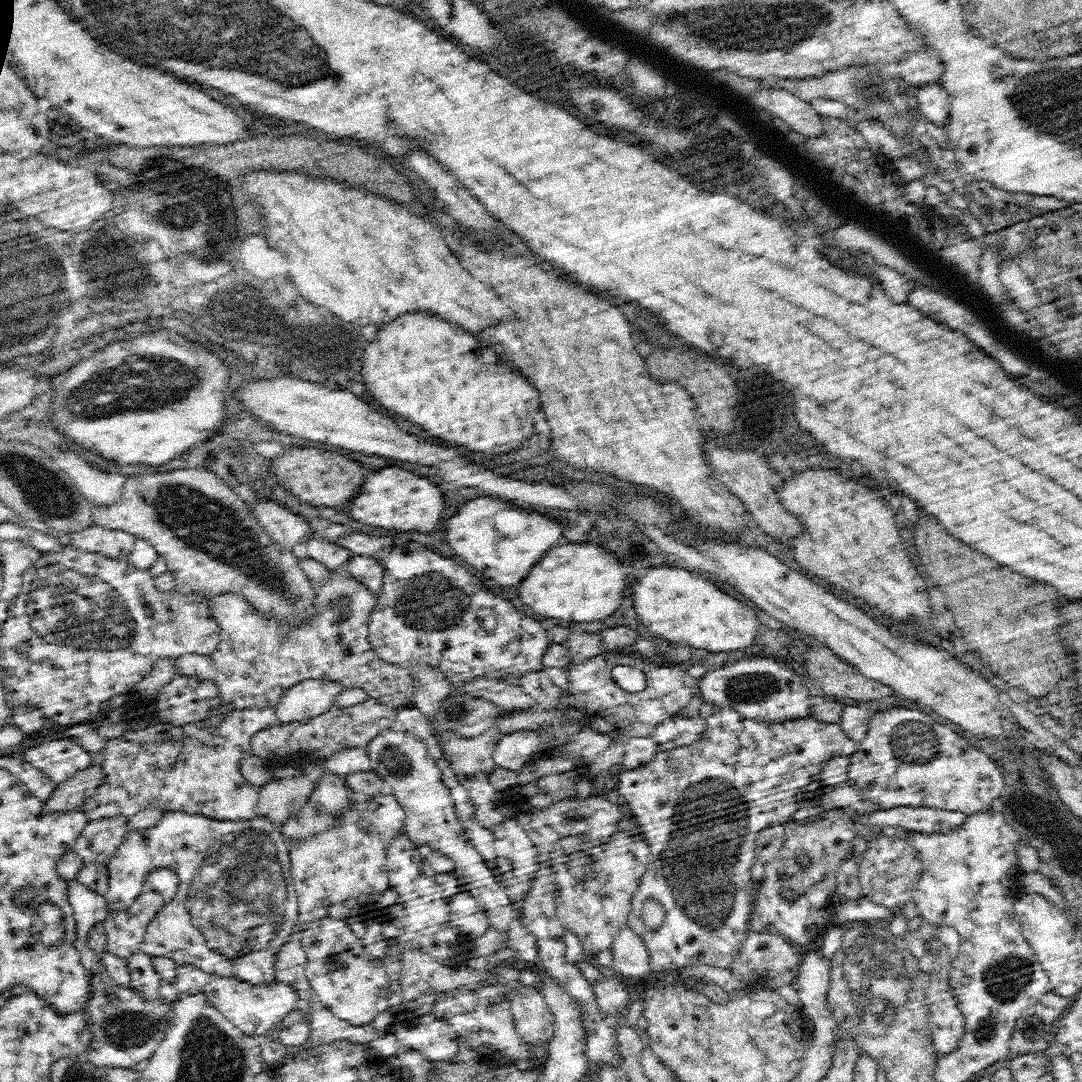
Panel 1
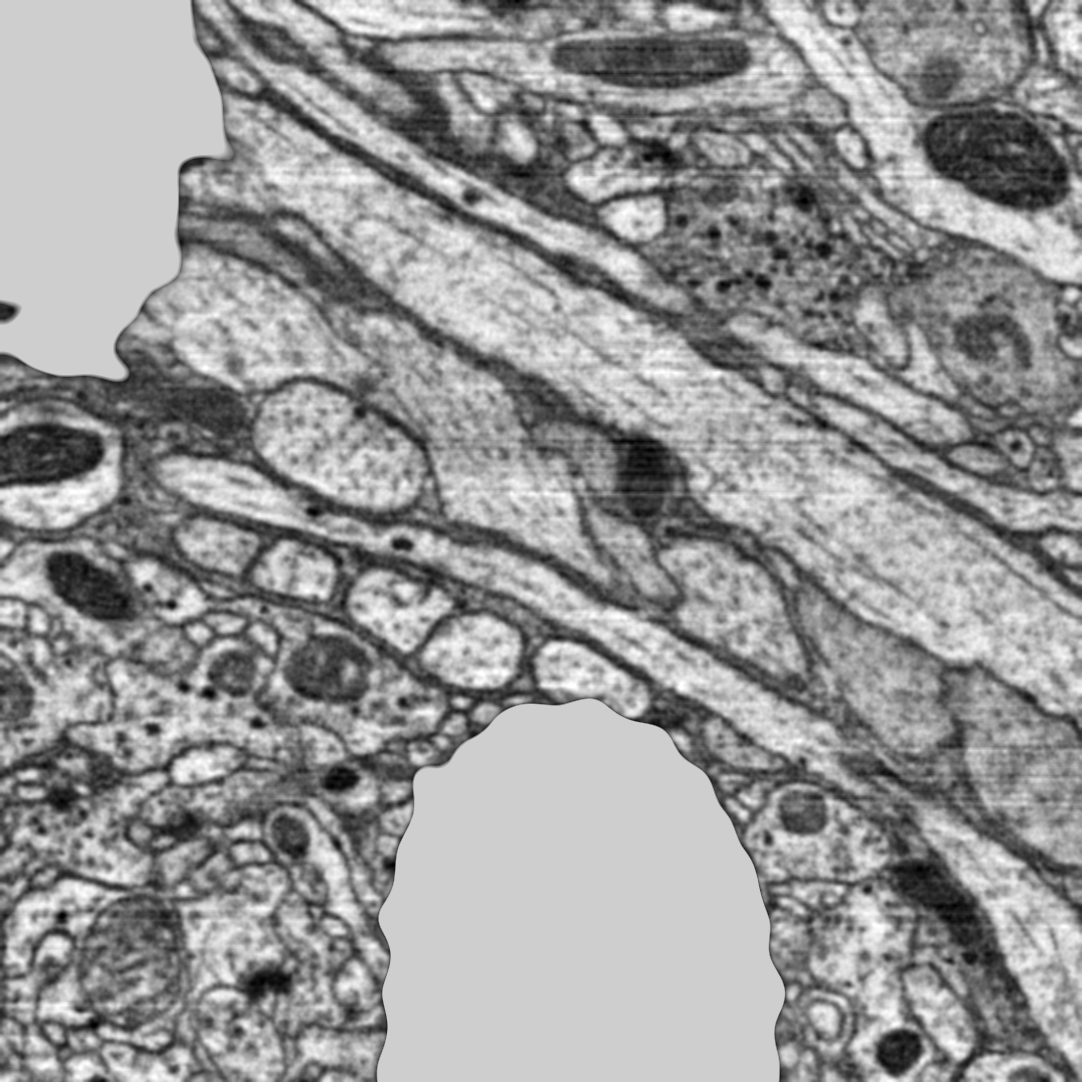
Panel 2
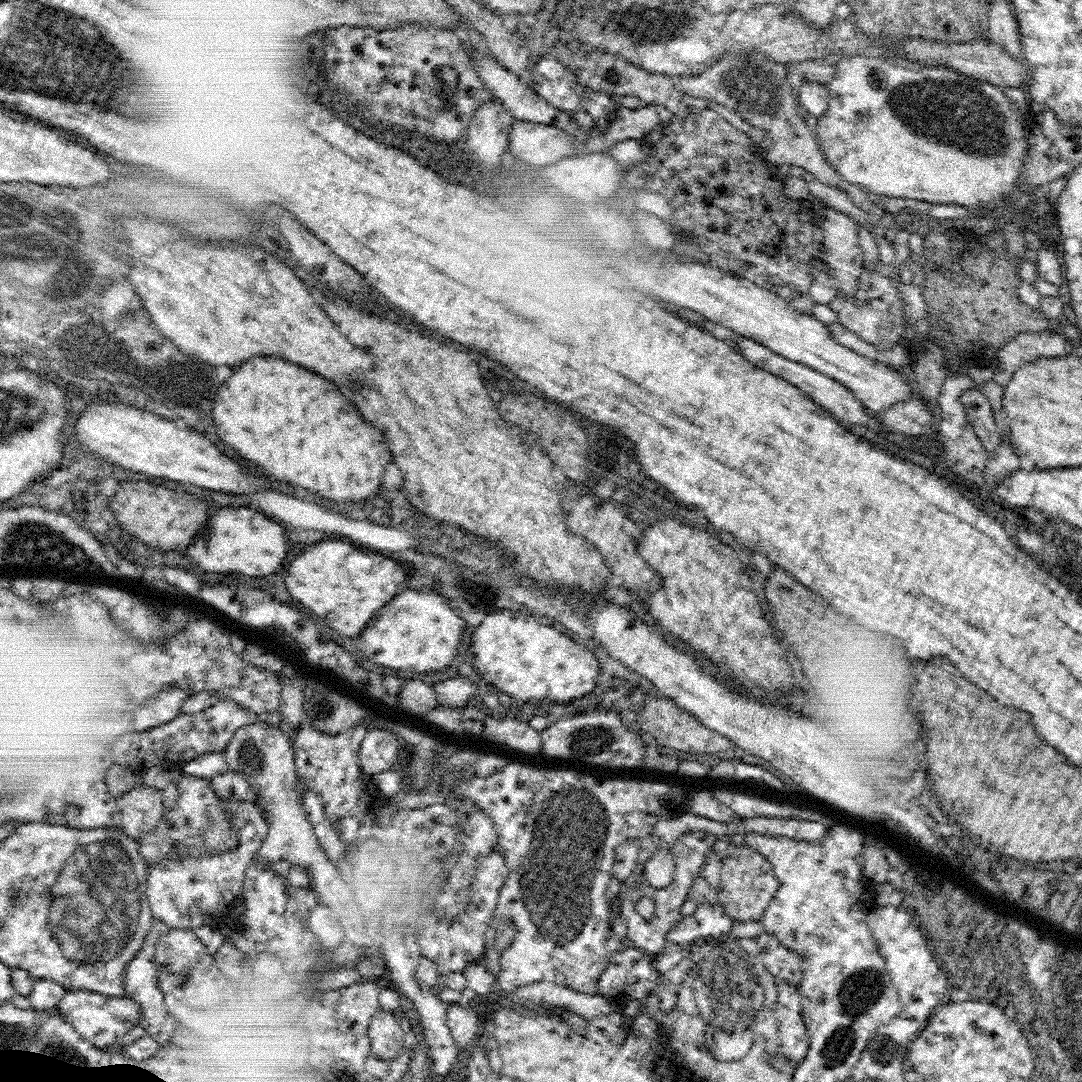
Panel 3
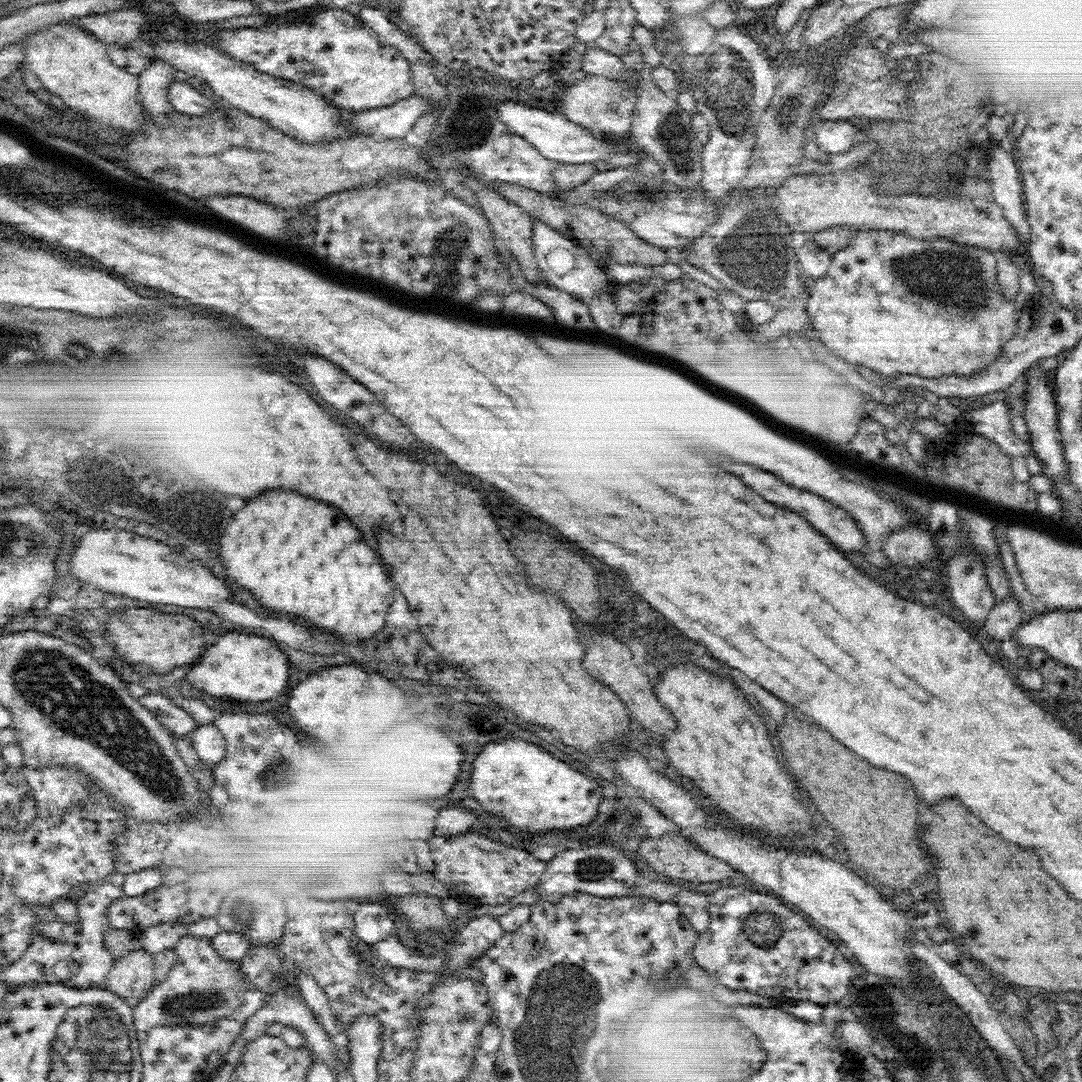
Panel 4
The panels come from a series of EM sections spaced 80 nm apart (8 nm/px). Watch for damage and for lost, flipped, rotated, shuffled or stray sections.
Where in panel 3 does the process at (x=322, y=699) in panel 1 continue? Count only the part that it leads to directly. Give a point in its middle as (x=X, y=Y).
(x=166, y=706)

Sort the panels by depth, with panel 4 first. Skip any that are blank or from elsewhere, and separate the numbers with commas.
4, 3, 1, 2

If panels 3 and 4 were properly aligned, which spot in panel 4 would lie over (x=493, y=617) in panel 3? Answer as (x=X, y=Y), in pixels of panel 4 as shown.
(x=500, y=745)

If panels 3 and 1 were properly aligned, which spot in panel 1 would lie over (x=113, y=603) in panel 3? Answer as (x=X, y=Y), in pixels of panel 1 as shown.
(x=251, y=605)

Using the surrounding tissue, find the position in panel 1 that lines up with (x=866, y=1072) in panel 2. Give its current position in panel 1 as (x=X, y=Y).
(x=975, y=1002)

